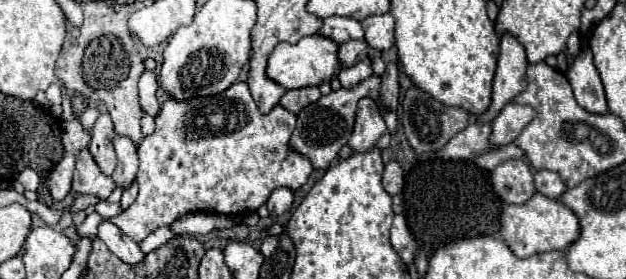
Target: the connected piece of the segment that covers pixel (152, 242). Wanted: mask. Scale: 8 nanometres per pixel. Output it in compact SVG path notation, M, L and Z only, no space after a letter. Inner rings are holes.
M162 226L162 228L158 228L154 234L150 234L150 236L140 244L140 248L142 248L142 252L148 254L148 252L156 250L158 246L166 244L172 236L174 236L174 230L172 230L170 226Z

